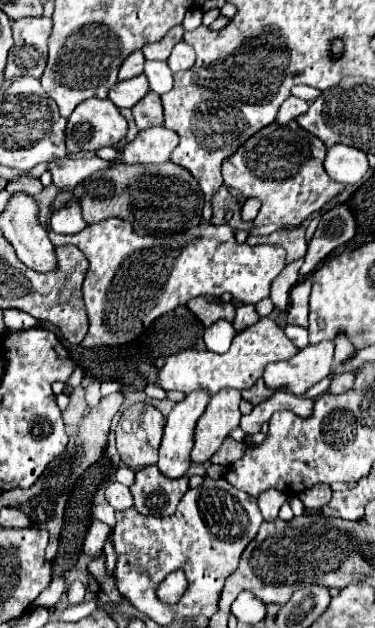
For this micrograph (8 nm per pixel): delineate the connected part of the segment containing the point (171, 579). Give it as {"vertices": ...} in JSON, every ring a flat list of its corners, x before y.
{"vertices":[[175,570,171,572,159,586,157,586,157,598,163,602,163,604,175,604,179,602,179,598,185,594,189,582,183,574,183,570]]}

